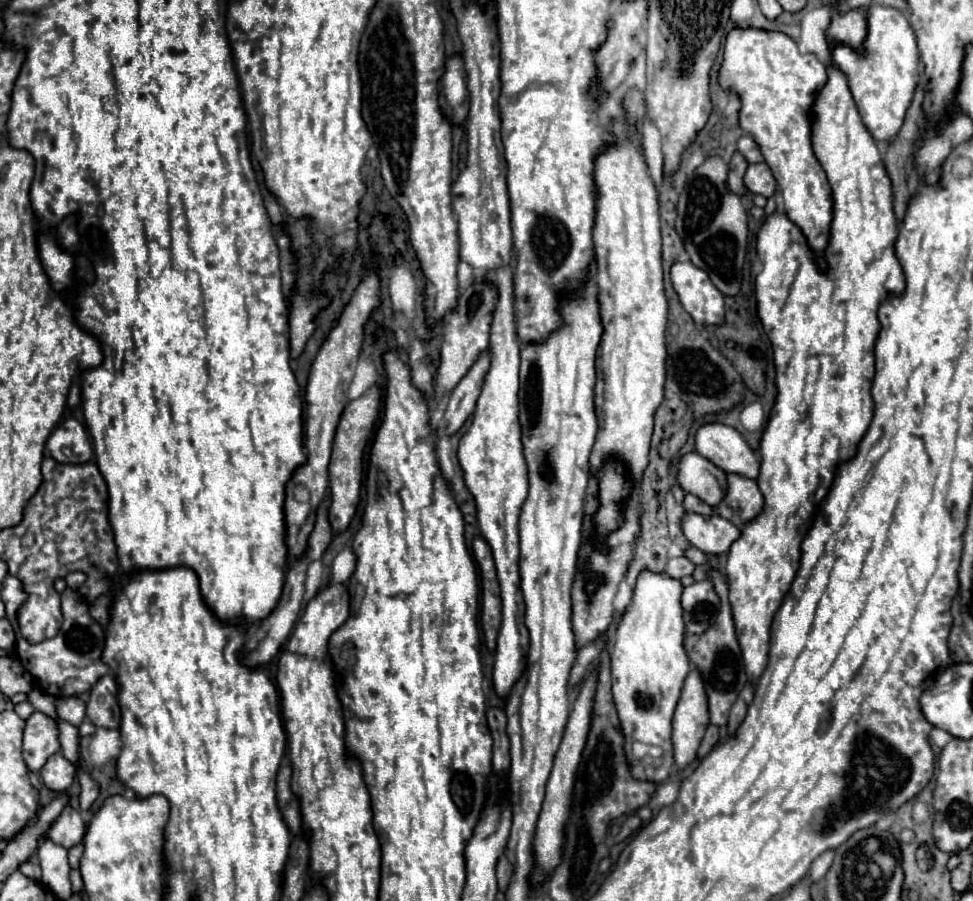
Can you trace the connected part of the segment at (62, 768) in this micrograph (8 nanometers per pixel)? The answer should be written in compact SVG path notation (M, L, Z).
M53 754L47 764L41 768L41 780L43 784L53 792L65 792L75 778L75 766L61 754Z

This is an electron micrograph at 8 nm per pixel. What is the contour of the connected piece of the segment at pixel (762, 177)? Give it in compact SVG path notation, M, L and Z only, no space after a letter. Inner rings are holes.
M765 162L761 164L749 164L747 168L747 174L745 174L745 186L749 192L753 194L761 194L761 196L771 196L777 188L775 184L775 178L769 170L769 166Z

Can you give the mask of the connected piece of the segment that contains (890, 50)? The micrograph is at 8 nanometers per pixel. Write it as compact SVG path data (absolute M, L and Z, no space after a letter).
M871 4L867 24L869 30L863 42L867 54L859 56L847 46L835 46L831 58L845 72L853 100L871 136L877 142L891 144L905 122L907 108L911 106L915 88L919 84L919 50L915 34L903 12L889 6Z

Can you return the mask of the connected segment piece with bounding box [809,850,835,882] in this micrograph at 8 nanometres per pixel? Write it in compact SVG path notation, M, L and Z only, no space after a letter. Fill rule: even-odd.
M825 850L825 852L811 864L811 870L809 870L811 882L817 882L817 880L821 880L821 878L827 874L827 870L831 868L833 856L835 856L835 850Z

